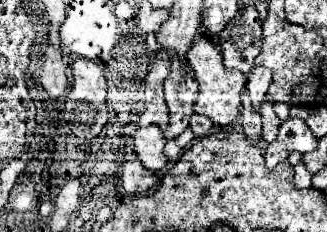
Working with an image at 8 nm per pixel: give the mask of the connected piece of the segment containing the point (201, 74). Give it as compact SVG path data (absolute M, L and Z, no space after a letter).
M201 38L199 42L195 42L191 46L187 60L195 72L197 82L199 82L199 98L195 102L195 112L211 118L219 126L231 124L241 110L241 90L245 88L245 82L247 82L245 74L235 72L235 70L227 70L221 60L219 44L211 42L207 38Z

